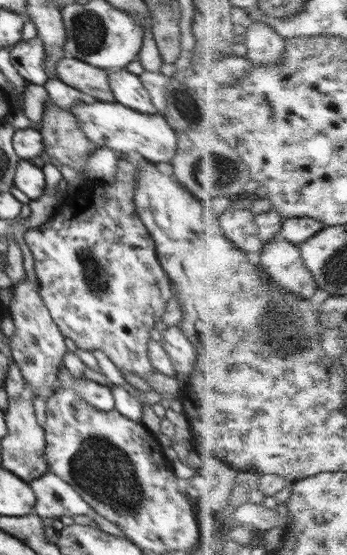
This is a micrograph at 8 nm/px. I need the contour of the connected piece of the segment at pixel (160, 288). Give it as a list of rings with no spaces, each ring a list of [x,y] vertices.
[[[132,156],[130,159],[119,159],[116,168],[115,181],[109,183],[106,188],[96,189],[90,192],[90,196],[82,197],[80,203],[82,205],[82,211],[80,211],[80,221],[56,221],[56,216],[54,219],[50,218],[46,223],[42,223],[39,227],[34,229],[29,229],[24,234],[25,242],[27,243],[30,251],[32,252],[34,259],[34,269],[36,271],[36,277],[39,282],[40,298],[44,302],[44,306],[49,309],[52,319],[56,322],[62,335],[69,337],[77,344],[77,347],[86,351],[93,351],[95,349],[100,349],[106,353],[110,358],[110,361],[116,365],[116,367],[122,371],[122,373],[136,373],[141,378],[148,377],[152,373],[156,372],[156,368],[152,366],[150,358],[148,357],[147,345],[151,340],[150,330],[154,329],[157,321],[162,320],[164,315],[164,310],[168,300],[174,299],[174,287],[166,272],[162,269],[160,262],[158,261],[157,251],[155,248],[155,242],[153,241],[150,233],[146,230],[146,227],[140,221],[137,216],[137,211],[135,207],[135,191],[136,191],[136,170],[138,170],[138,161],[141,158],[135,158]]]

